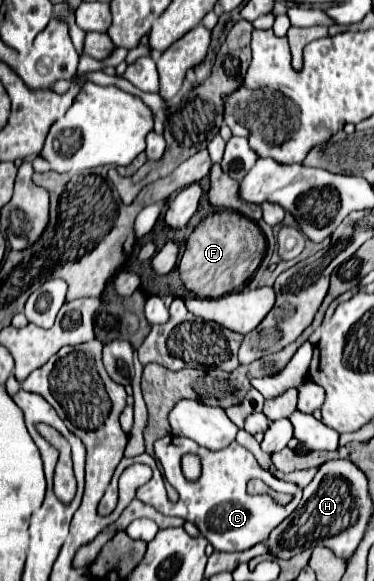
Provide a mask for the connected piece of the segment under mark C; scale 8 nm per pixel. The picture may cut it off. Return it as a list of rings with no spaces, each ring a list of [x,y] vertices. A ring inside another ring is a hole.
[[[167,434],[167,436],[163,436],[161,440],[155,442],[155,456],[141,454],[141,456],[135,456],[135,458],[123,458],[121,460],[119,468],[115,470],[115,476],[113,476],[111,484],[107,486],[107,490],[105,490],[105,494],[99,502],[101,516],[109,514],[115,508],[115,504],[117,504],[117,478],[127,466],[131,466],[135,462],[147,464],[153,470],[153,478],[137,490],[137,498],[145,504],[151,504],[153,508],[157,508],[165,516],[179,516],[183,520],[193,522],[199,528],[201,536],[205,536],[213,544],[213,548],[221,550],[221,552],[239,552],[239,550],[247,550],[247,548],[263,542],[263,538],[267,538],[269,532],[277,524],[281,524],[289,514],[295,512],[295,508],[301,500],[299,496],[295,496],[287,506],[279,506],[269,496],[249,496],[245,492],[245,484],[251,478],[259,478],[267,484],[267,472],[263,468],[259,468],[253,454],[249,450],[245,450],[243,446],[239,446],[237,442],[229,444],[223,450],[211,452],[207,448],[197,446],[193,440]],[[183,454],[197,454],[199,460],[201,460],[201,476],[195,482],[187,480],[181,472]],[[157,462],[161,462],[161,466],[163,466],[165,480],[179,492],[179,502],[175,502],[175,504],[169,502],[169,498],[167,498],[167,492],[165,492],[165,486],[163,486],[163,476],[157,468]]]

